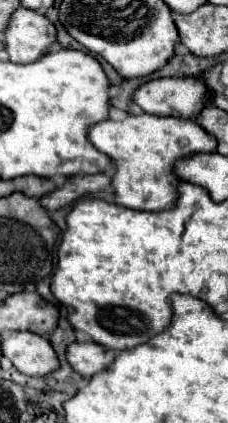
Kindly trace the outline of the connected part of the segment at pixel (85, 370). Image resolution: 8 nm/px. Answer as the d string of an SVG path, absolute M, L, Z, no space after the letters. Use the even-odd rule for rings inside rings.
M73 342L67 348L67 360L73 366L73 370L83 376L83 378L91 378L97 372L103 372L113 360L115 360L115 352L107 350L95 342Z

